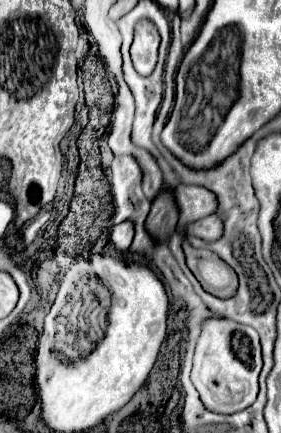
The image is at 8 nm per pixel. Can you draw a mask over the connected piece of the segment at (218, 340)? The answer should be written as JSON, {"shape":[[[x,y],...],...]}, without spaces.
{"shape":[[[229,318],[207,320],[203,324],[201,336],[197,340],[193,356],[191,380],[201,394],[201,402],[207,410],[219,414],[233,414],[249,408],[259,392],[259,372],[261,372],[261,344],[259,334],[251,326],[233,322]]]}

